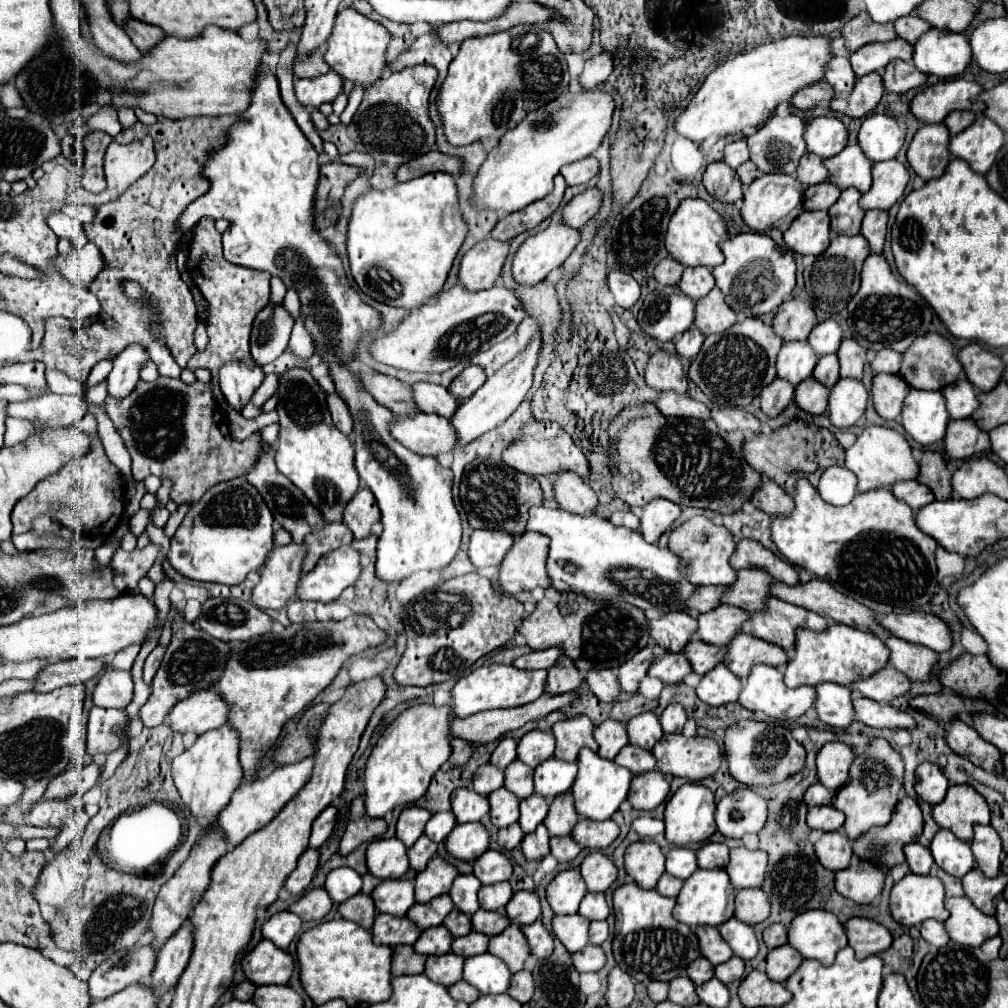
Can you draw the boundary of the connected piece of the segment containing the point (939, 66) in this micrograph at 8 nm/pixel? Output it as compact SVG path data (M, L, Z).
M935 27L915 43L913 53L913 63L919 71L941 79L961 75L971 59L971 45L965 35Z

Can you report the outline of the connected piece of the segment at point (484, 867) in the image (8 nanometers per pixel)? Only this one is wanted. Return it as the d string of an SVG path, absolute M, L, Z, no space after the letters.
M485 851L475 863L475 877L483 883L483 885L493 885L499 881L507 881L513 873L513 865L511 861L501 853L501 851Z

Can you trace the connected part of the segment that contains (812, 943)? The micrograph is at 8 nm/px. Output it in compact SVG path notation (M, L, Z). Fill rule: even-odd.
M817 909L801 913L791 921L789 945L805 959L817 959L823 965L831 965L837 951L847 947L847 935L833 913Z

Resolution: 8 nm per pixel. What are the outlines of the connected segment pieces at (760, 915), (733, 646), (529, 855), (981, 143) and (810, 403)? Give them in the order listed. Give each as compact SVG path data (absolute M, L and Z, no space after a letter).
M741 889L735 897L735 917L743 923L757 925L769 917L769 899L761 889Z
M739 633L729 645L727 645L727 657L725 657L725 665L739 677L745 679L751 673L753 665L765 663L771 667L783 667L787 665L787 653L779 647L773 645L769 641L763 641L759 637L753 635L745 635Z
M543 823L537 827L535 833L529 833L523 837L521 851L527 861L535 861L535 859L539 861L549 853L549 833Z
M977 115L975 123L953 135L949 141L949 153L969 163L975 173L987 173L995 161L997 151L1005 143L1003 131L985 115Z
M809 377L809 379L801 381L799 387L795 387L797 407L811 413L811 415L825 413L827 397L829 397L829 391L825 387L821 387L821 383L815 377Z

